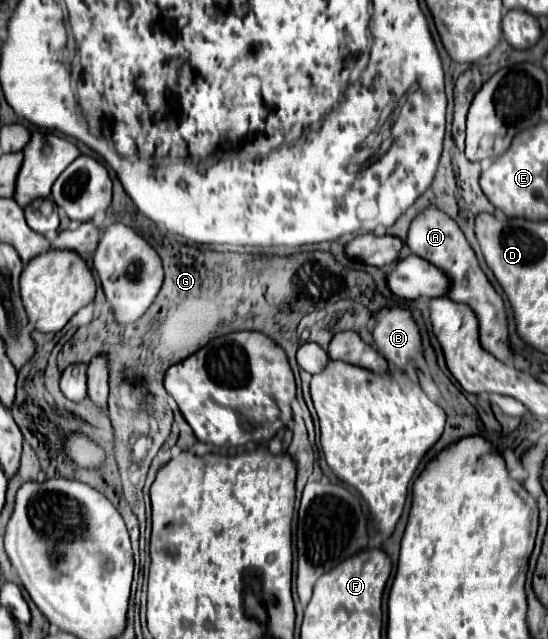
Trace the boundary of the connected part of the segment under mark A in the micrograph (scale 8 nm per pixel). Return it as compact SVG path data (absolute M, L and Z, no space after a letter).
M429 207L429 211L423 211L421 215L417 215L413 219L405 245L409 247L409 251L413 255L417 255L421 259L427 259L429 263L433 263L437 269L441 269L447 275L447 279L449 279L447 297L451 301L465 303L473 309L473 313L479 319L479 337L481 337L483 349L487 353L495 355L499 361L507 361L507 357L511 355L511 349L509 349L505 307L501 305L503 299L495 293L489 279L481 271L479 261L477 261L471 245L467 243L465 235L457 227L457 223L449 215L437 211L435 207Z

